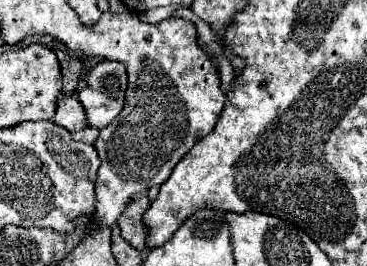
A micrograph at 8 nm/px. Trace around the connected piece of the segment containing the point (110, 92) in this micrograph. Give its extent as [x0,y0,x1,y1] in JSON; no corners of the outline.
[77,61,127,129]

